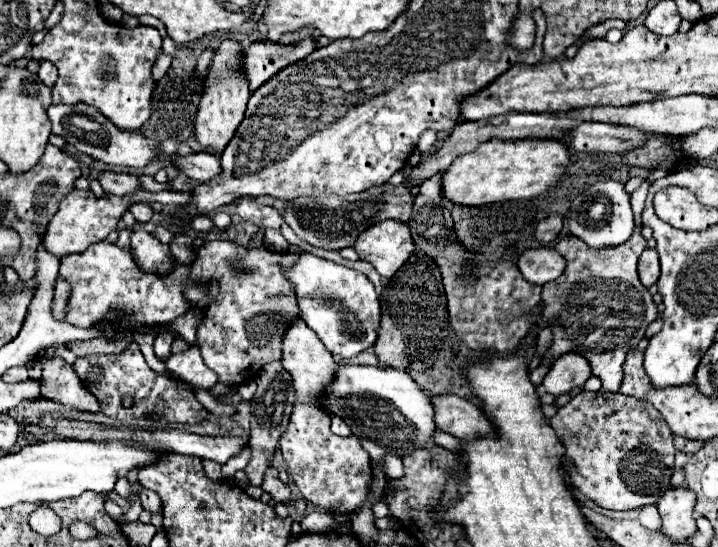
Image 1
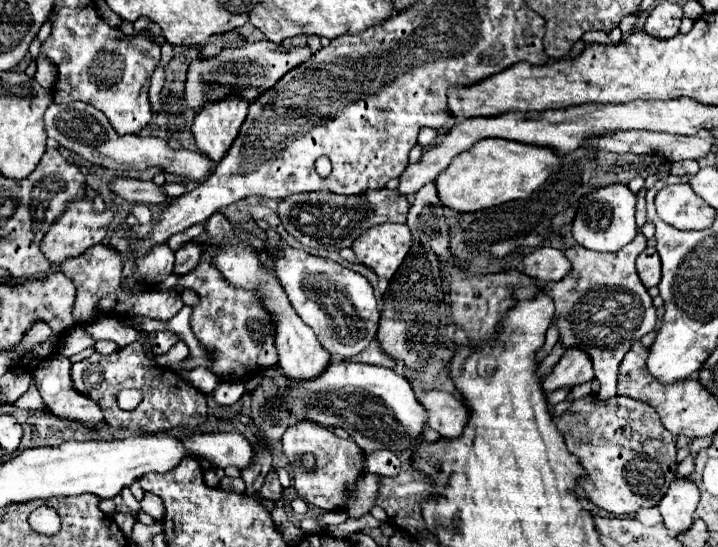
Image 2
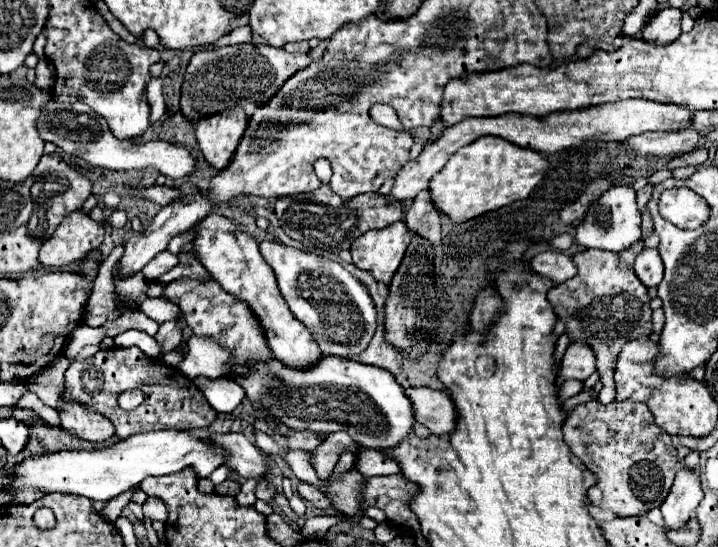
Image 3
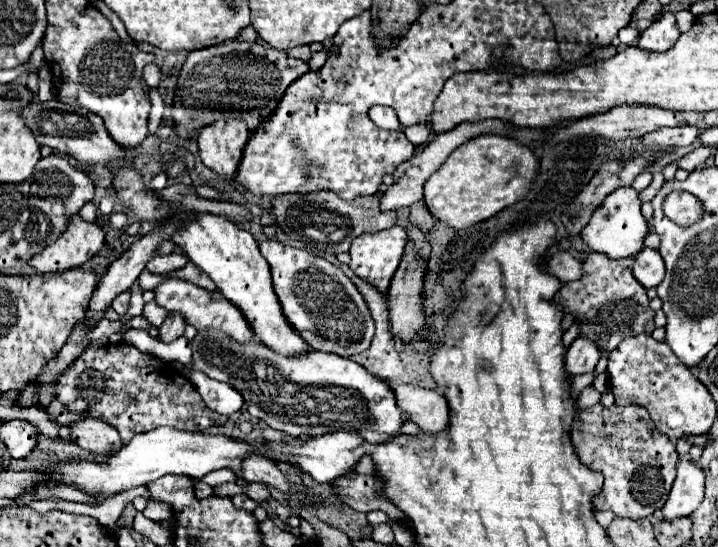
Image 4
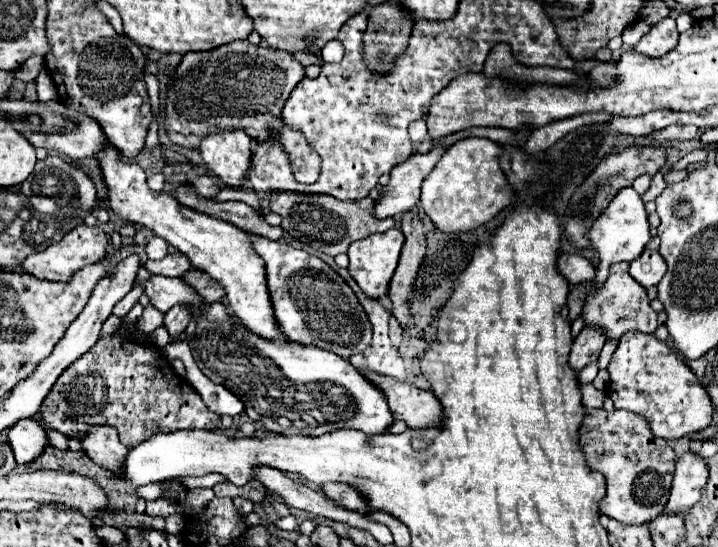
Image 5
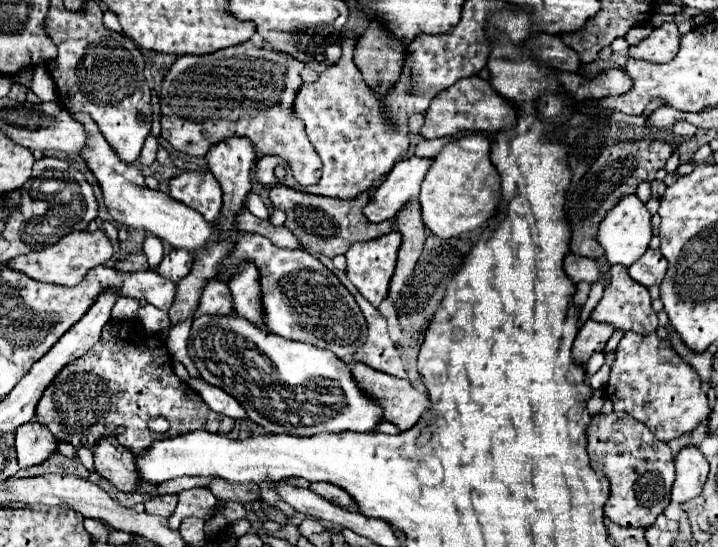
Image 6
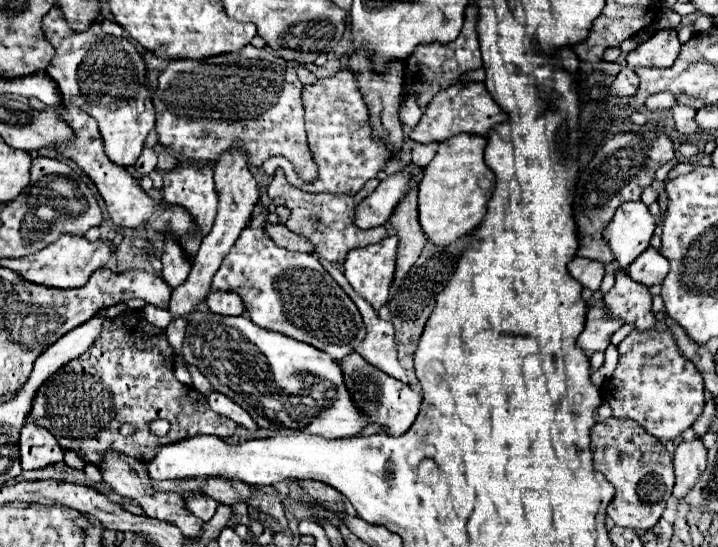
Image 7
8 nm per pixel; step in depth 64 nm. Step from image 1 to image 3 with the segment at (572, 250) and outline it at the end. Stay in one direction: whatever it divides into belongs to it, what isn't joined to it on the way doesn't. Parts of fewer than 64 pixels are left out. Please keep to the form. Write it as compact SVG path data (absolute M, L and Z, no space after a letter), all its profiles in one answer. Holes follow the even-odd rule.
M642 240L632 246L628 252L606 252L606 250L584 250L574 258L578 276L568 282L558 284L548 292L548 300L556 310L556 316L566 322L566 332L570 340L584 340L596 352L596 364L604 388L598 396L602 404L614 400L614 376L612 364L620 348L642 334L652 334L652 308L646 286L634 274L634 260L644 248Z

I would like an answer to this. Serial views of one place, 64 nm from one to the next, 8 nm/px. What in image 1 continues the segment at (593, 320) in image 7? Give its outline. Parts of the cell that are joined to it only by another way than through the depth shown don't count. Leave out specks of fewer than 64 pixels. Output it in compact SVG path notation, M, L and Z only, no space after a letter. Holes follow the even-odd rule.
M568 352L552 364L542 386L546 392L560 396L582 388L590 376L592 376L592 370L588 360L576 352Z

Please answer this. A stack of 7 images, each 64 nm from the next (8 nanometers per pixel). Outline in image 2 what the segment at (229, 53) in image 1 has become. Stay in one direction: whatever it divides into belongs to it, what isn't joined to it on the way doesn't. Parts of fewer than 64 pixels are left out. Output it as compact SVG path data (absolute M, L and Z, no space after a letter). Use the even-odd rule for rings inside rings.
M232 96L232 100L222 100L220 104L208 104L192 124L192 134L202 154L214 162L220 162L236 140L246 112L248 104L238 96Z

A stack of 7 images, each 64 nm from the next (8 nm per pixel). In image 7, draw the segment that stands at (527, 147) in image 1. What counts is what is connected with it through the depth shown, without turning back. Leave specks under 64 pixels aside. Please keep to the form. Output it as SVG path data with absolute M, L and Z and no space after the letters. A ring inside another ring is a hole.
M468 134L452 136L438 144L436 156L424 168L424 176L418 184L418 218L424 234L432 244L448 246L460 236L470 234L482 222L486 212L486 200L490 200L492 188L494 188L494 174L484 164L484 146L486 146L486 140L482 136L468 136Z

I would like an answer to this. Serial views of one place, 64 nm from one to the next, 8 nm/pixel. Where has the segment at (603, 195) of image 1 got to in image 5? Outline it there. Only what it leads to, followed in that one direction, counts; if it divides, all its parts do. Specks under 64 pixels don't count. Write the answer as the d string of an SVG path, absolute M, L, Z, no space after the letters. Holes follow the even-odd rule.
M624 188L616 194L616 200L612 200L612 204L600 216L600 220L596 220L596 224L592 226L590 240L600 254L600 264L596 270L598 284L604 284L604 280L608 278L610 264L632 262L644 252L644 248L650 240L650 226L648 226L648 214L644 210L644 202L634 188Z

